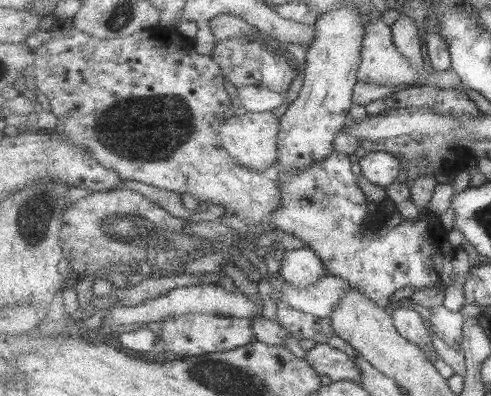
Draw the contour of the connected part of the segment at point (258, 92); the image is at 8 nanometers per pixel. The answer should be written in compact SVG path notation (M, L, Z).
M247 85L236 88L235 97L247 111L263 113L281 107L287 99L287 92L280 94L267 87Z

